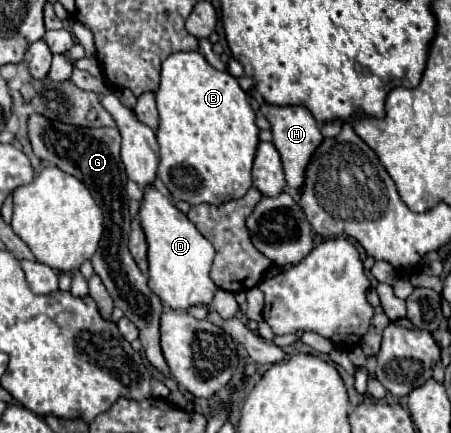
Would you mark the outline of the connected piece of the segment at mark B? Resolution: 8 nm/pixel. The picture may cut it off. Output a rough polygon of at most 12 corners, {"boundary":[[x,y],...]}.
{"boundary":[[161,66],[159,170],[189,204],[239,200],[259,144],[239,82]]}

